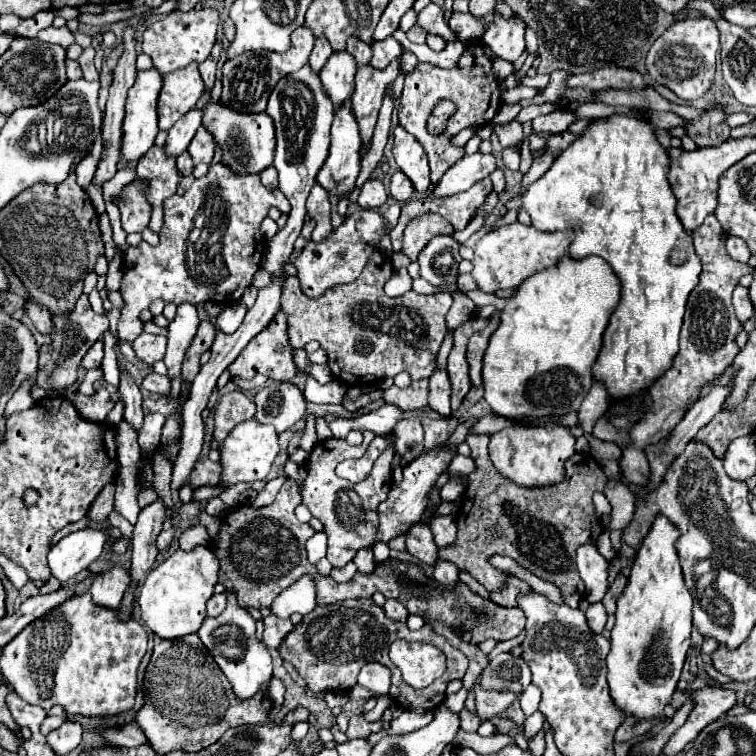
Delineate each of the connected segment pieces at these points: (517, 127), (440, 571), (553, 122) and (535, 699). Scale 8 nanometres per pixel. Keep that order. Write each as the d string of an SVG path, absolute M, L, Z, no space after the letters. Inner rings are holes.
M518 121L508 123L508 125L502 125L502 127L494 125L494 131L496 131L502 147L518 147L518 145L524 141L522 125L520 125Z
M438 561L434 567L434 579L442 585L448 585L448 589L452 589L452 585L456 585L458 581L456 565L452 565L450 561Z
M558 109L558 111L552 111L552 113L548 113L548 115L542 115L542 117L536 117L534 121L532 121L532 129L534 129L534 133L562 133L562 131L566 131L572 123L576 121L576 113L574 111L562 111L562 109Z
M530 685L520 697L520 707L522 707L524 715L528 717L534 711L538 711L538 703L540 703L540 689L536 685Z

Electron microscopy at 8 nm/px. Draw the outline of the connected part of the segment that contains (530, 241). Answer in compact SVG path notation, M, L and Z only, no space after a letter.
M512 223L498 227L486 233L474 249L474 261L470 275L474 277L476 285L484 293L496 293L498 289L514 289L522 281L528 279L538 269L546 269L556 265L560 257L568 253L568 245L572 243L572 233L556 231L556 233L540 233L532 225L526 227L522 223Z

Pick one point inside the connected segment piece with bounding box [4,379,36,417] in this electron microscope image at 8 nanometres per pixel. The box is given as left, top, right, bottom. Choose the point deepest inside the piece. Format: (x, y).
(20, 401)

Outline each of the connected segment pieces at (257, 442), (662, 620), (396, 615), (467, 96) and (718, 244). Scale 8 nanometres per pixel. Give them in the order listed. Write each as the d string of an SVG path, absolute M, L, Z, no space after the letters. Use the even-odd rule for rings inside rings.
M254 419L242 421L232 429L232 433L222 441L220 445L220 465L222 465L222 475L220 475L220 487L232 487L236 483L246 483L246 481L258 481L266 479L274 457L278 455L278 435L272 425L262 425Z
M662 515L656 517L650 533L644 537L642 541L642 547L638 549L636 553L636 559L634 559L634 565L632 565L632 573L630 573L630 579L628 579L628 585L622 593L622 597L618 599L618 609L616 609L616 625L612 629L612 637L610 637L610 643L612 643L612 649L606 657L606 663L608 663L608 685L610 685L610 695L616 699L616 705L622 709L624 715L632 715L640 721L652 721L652 719L662 719L664 717L664 707L672 703L672 695L676 691L676 685L678 685L678 679L680 679L680 673L682 673L682 665L684 665L684 659L686 659L686 651L690 647L690 629L692 629L692 595L688 593L686 585L684 585L684 577L682 577L682 569L680 569L680 563L678 563L678 553L676 553L676 539L678 539L678 529Z
M388 599L386 601L386 605L384 605L385 614L390 617L390 619L394 619L394 621L406 621L408 619L408 609L402 605L402 603L398 603L398 601L394 601L394 599Z
M478 43L478 45L468 45L468 49L460 57L458 65L452 69L434 67L430 63L418 63L416 69L404 77L404 89L402 89L400 107L398 107L398 123L400 123L400 127L404 127L408 133L412 133L420 141L420 145L424 147L424 151L428 155L430 171L446 171L456 161L460 161L460 157L464 155L462 147L446 147L448 151L442 151L442 155L440 155L438 145L450 145L450 139L454 135L458 135L464 127L488 125L492 121L492 117L498 113L500 89L498 89L498 81L492 75L490 67L492 67L492 61L484 55L482 45ZM440 97L454 101L458 105L458 113L454 117L450 117L446 131L442 135L434 137L426 131L426 119L432 113L434 103L440 101Z
M708 215L704 223L692 231L692 241L696 255L702 261L702 273L700 273L700 283L688 297L686 305L686 315L684 315L684 325L680 331L680 351L674 359L672 369L668 369L652 387L652 409L632 427L630 437L632 445L624 449L620 467L624 471L624 477L630 477L630 483L636 485L648 485L650 481L650 465L648 459L644 457L644 447L650 443L660 441L666 437L680 421L682 413L686 413L700 395L700 389L708 383L712 383L724 369L728 369L738 355L740 347L736 345L736 335L742 331L742 323L734 315L734 307L730 303L732 291L738 285L738 279L746 273L752 273L746 263L738 263L726 253L726 233L722 231L720 223L716 221L714 215Z

